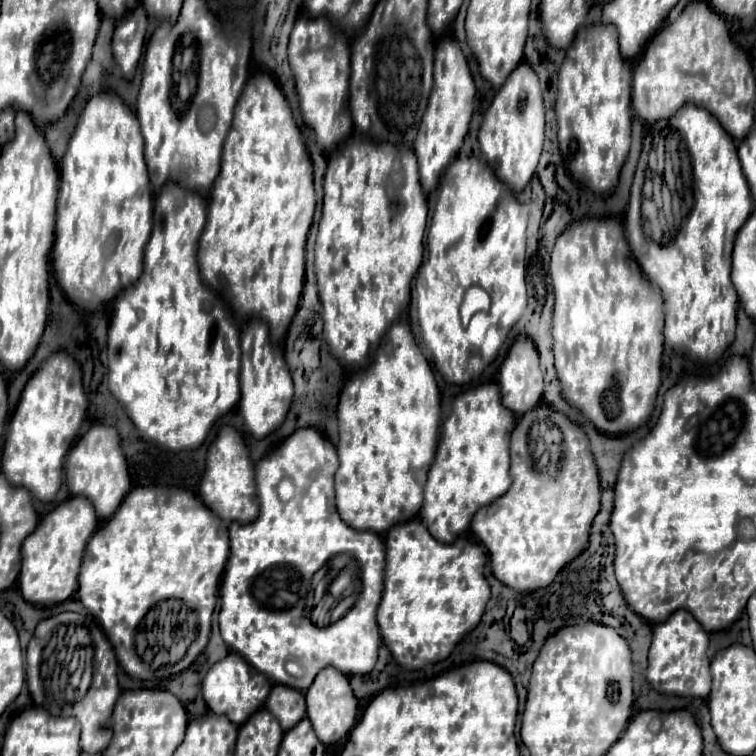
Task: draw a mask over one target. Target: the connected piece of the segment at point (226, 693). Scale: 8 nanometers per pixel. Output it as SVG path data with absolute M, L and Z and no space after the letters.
M230 653L228 657L216 661L202 681L202 693L208 703L208 709L216 715L228 715L228 719L236 725L242 725L256 709L262 707L264 699L272 689L270 679L254 679L252 665L246 665L238 653Z

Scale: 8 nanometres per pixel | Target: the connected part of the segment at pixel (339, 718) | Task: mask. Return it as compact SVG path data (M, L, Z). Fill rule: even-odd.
M326 667L322 669L314 683L308 687L306 691L306 705L308 705L308 713L306 717L312 721L314 731L318 735L318 739L324 745L336 743L342 737L346 737L350 733L350 729L356 723L356 713L358 713L358 699L352 693L352 687L348 683L348 677L344 673L340 673L334 667Z

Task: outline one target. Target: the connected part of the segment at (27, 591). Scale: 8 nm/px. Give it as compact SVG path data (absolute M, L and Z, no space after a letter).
M68 497L42 517L38 527L22 545L22 571L18 579L22 597L40 605L54 605L72 597L78 587L78 571L86 541L92 537L96 527L98 517L94 517L94 505L90 505L86 497Z

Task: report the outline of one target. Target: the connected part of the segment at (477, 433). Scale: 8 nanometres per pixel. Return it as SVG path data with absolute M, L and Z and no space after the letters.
M480 383L460 393L452 403L452 413L442 425L436 459L428 471L424 505L420 519L430 533L444 543L468 531L478 507L492 503L510 487L510 451L508 441L516 425L516 415L502 405L496 383Z

